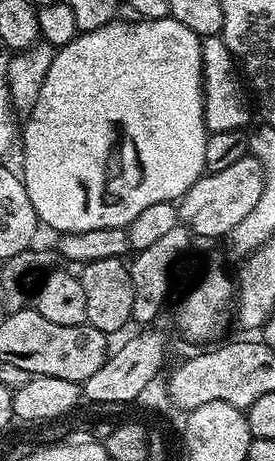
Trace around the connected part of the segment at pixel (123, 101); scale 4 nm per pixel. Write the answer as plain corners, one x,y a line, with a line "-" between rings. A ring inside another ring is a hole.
122,18
115,19
109,24
100,26
91,32
79,32
72,42
68,42
64,47
57,49
52,58
51,65
48,66
47,76
44,78
43,86
40,89
40,96
36,100
33,109
25,117
26,128
20,132
20,148
22,144
22,168
20,167
20,175
22,183
28,190
28,198
32,198
32,206
36,210
39,221
43,225
46,224
50,228
55,228
58,234
77,233
86,231
100,231
106,227
122,227
132,222
132,218
136,218
136,214
140,214
140,210
145,210
147,206
156,206
156,202
177,202
181,200
182,195
191,188
198,179
206,172
206,163
204,162
204,150
206,149
206,119
204,118
204,102
202,101
202,40
192,30
188,30
188,26
184,26
180,22
176,22
173,18
164,20
143,20
141,18
133,21
135,24
125,24

